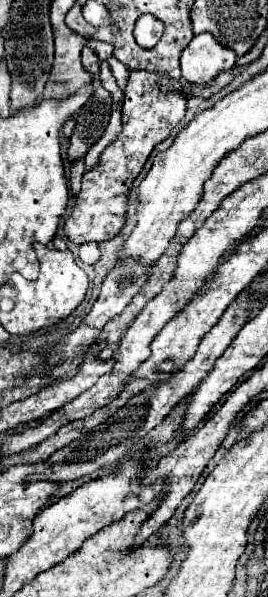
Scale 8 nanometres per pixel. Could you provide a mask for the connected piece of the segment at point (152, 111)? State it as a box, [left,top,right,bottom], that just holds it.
[63,70,187,245]

